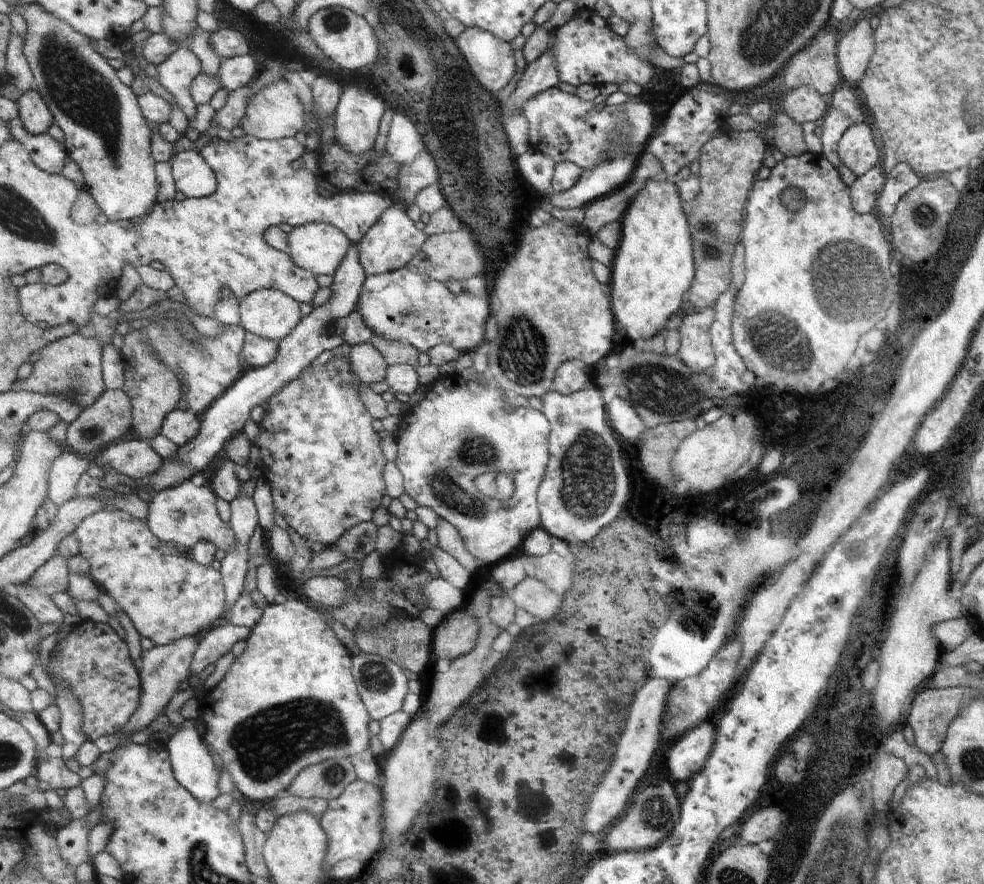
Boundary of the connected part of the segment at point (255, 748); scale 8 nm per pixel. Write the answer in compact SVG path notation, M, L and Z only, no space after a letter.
M299 598L287 599L284 603L278 605L270 604L265 610L263 620L252 628L251 636L246 640L247 648L241 656L236 656L230 668L222 680L212 689L207 691L207 696L202 698L201 710L203 716L200 720L206 729L206 739L209 749L213 749L219 756L224 766L231 774L234 786L247 798L251 800L271 800L276 799L287 793L288 788L293 784L293 780L305 770L308 766L318 765L326 760L336 758L349 758L351 755L359 754L369 748L371 744L371 714L368 707L365 706L361 698L360 691L354 677L353 654L351 650L345 647L331 626L324 622L313 607L310 607L305 601Z

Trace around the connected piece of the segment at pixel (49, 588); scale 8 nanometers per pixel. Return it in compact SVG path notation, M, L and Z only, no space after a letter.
M57 552L45 566L37 570L28 583L47 596L53 596L57 592L67 593L70 573L69 559L70 556L67 554Z

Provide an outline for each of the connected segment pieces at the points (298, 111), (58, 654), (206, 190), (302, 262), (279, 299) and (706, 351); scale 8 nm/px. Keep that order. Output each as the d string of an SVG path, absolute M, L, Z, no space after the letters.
M280 75L277 82L273 82L271 86L265 86L261 92L253 95L239 126L243 134L254 136L259 140L276 141L297 136L301 130L305 129L305 106L299 100L291 83Z
M81 620L73 630L60 640L56 647L49 653L47 659L47 672L54 686L65 686L69 688L77 700L83 706L83 730L91 741L96 741L104 736L117 734L131 722L131 718L140 708L141 684L140 671L135 666L135 661L129 656L129 646L125 640L119 638L119 634L109 626L108 623Z
M200 149L175 154L171 168L175 186L185 197L207 197L218 189L218 174L209 166Z
M309 223L289 233L289 250L294 264L319 275L335 276L354 242L344 231L329 223Z
M255 290L240 300L241 325L247 332L279 342L287 338L303 317L297 299L277 290Z
M713 308L698 310L682 317L678 356L693 372L706 372L715 362L707 332L713 322Z

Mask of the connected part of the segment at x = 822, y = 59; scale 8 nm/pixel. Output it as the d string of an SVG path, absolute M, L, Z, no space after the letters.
M819 32L815 36L815 48L795 52L785 70L783 70L783 84L787 89L799 86L810 86L823 98L829 97L841 80L837 68L835 46L837 40L833 34Z

